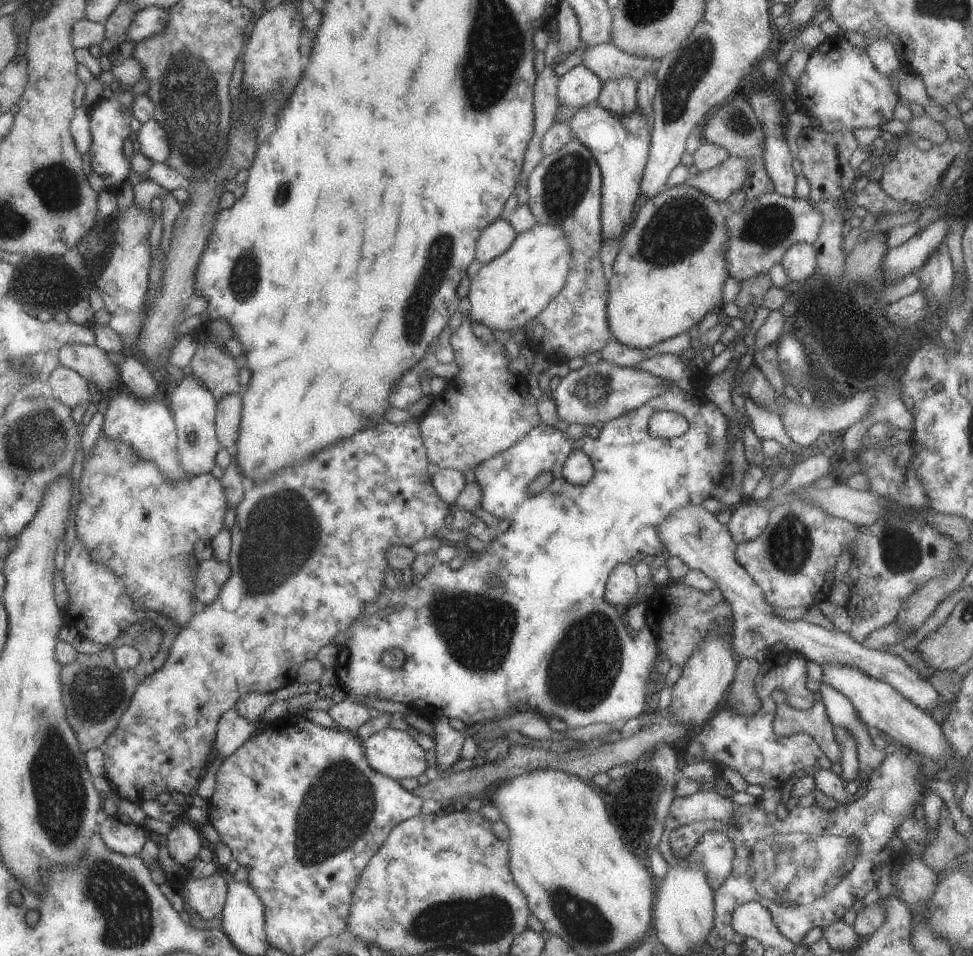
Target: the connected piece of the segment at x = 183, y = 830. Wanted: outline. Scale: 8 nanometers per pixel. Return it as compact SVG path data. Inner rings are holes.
M177 824L165 835L166 848L169 856L184 867L196 858L201 846L201 838L197 830L189 824Z

